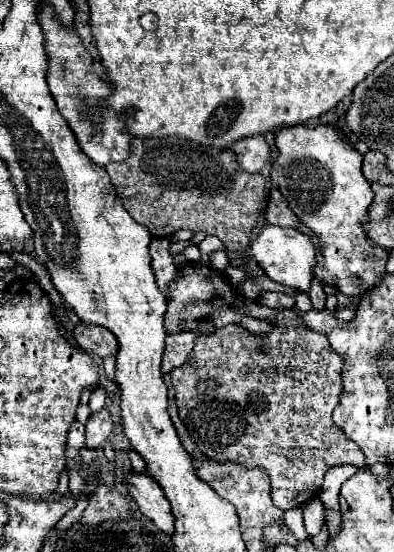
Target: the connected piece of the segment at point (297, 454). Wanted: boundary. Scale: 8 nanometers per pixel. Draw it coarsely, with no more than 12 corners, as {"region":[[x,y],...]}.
{"region":[[281,309],[171,371],[201,453],[287,511],[363,469],[331,419],[343,357]]}

